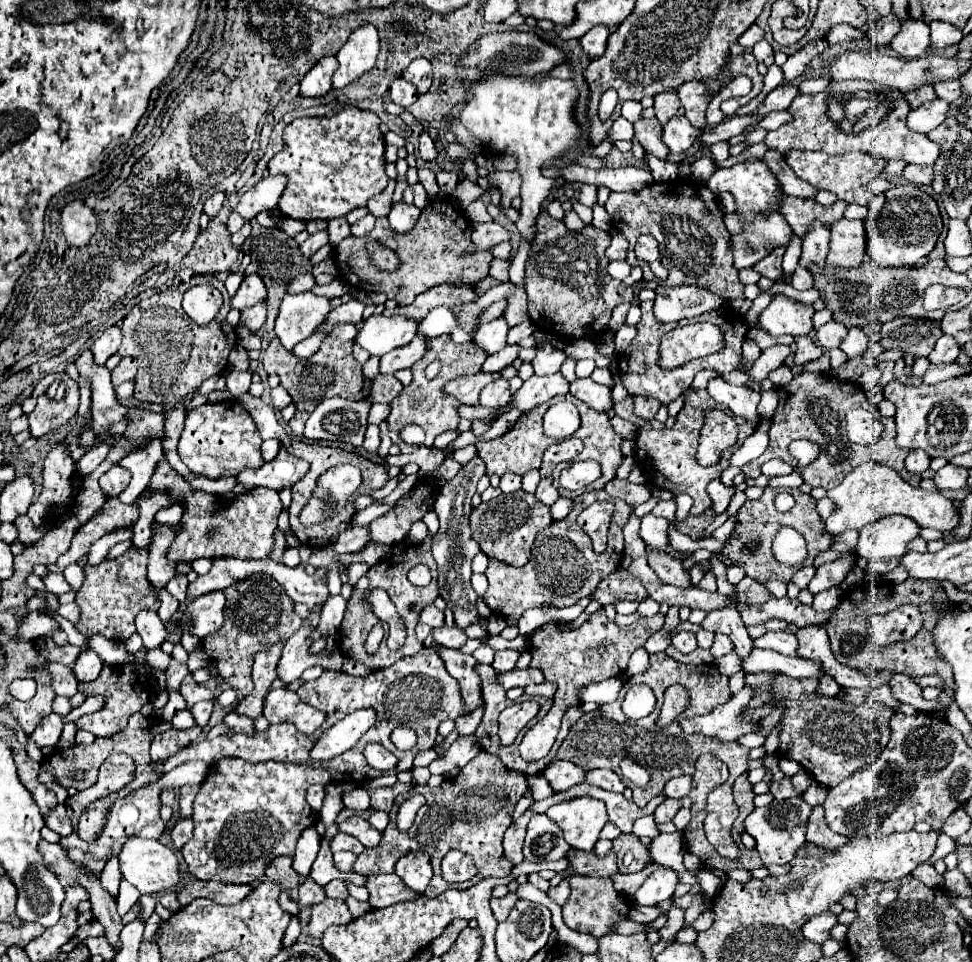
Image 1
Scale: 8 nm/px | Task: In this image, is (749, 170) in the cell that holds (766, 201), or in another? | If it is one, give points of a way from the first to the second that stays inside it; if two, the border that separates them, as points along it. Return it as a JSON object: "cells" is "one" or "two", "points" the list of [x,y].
{"cells":"one","points":[[753,185]]}

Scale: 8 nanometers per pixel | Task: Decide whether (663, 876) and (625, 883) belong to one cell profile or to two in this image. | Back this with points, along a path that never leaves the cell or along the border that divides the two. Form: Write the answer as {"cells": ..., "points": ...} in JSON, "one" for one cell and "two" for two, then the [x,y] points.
{"cells":"two","points":[[632,898],[634,893],[640,889],[644,881],[652,874],[652,871],[656,871],[661,866]]}

